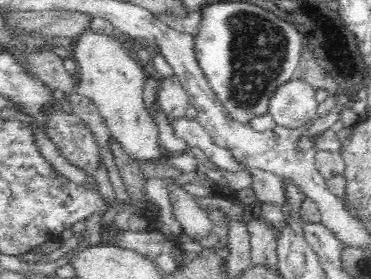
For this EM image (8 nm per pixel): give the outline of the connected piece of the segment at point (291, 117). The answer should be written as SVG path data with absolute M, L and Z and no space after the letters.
M294 77L269 100L269 113L279 126L295 130L310 125L317 118L318 104L315 88Z

